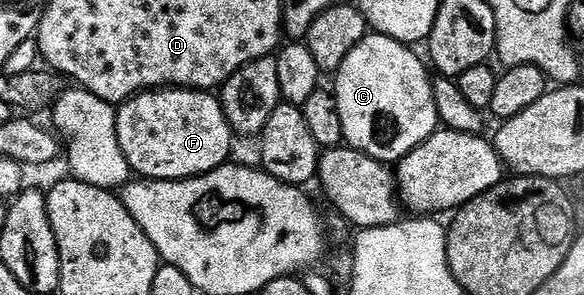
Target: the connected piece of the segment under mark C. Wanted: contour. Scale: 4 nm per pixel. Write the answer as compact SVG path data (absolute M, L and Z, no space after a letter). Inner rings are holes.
M369 33L345 57L341 69L334 72L333 94L341 113L341 129L346 146L365 153L388 165L398 164L413 149L417 149L430 135L435 134L441 120L435 104L432 76L427 76L423 63L414 55L412 48L384 35Z

